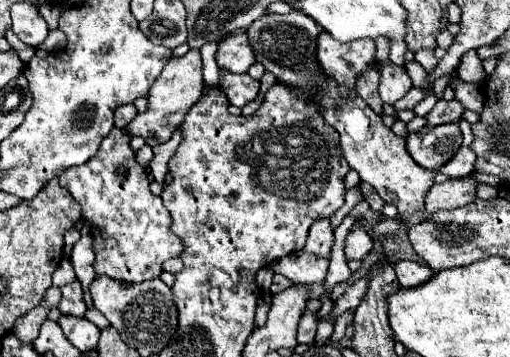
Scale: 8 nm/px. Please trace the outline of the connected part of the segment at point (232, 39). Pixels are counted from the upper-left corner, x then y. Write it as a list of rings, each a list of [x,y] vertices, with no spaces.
[[[232,34],[226,40],[222,40],[220,50],[216,54],[218,66],[226,68],[230,72],[248,72],[248,68],[256,62],[254,52],[248,44],[248,36],[242,34]]]

